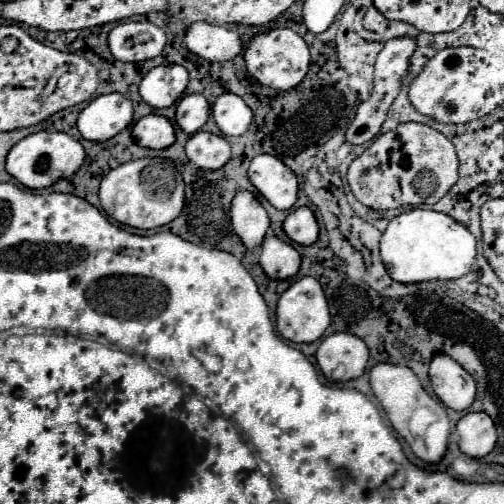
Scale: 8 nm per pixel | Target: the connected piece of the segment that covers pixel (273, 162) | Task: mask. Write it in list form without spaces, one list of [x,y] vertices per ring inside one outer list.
[[[255,156],[249,166],[249,180],[277,210],[289,210],[297,202],[297,176],[275,156]]]

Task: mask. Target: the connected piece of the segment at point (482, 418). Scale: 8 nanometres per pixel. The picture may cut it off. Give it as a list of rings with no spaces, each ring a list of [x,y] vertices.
[[[469,412],[457,422],[459,450],[471,458],[485,458],[497,442],[493,420],[485,412]]]

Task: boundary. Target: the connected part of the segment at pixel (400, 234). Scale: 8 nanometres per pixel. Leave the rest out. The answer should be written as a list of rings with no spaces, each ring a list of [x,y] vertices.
[[[415,208],[399,214],[381,236],[381,258],[395,282],[415,284],[425,280],[455,280],[471,270],[477,248],[473,234],[441,212]]]

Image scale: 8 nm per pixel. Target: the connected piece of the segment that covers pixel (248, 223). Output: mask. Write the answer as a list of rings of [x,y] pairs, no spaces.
[[[237,192],[231,204],[231,224],[247,250],[255,250],[269,230],[269,216],[255,194]]]

